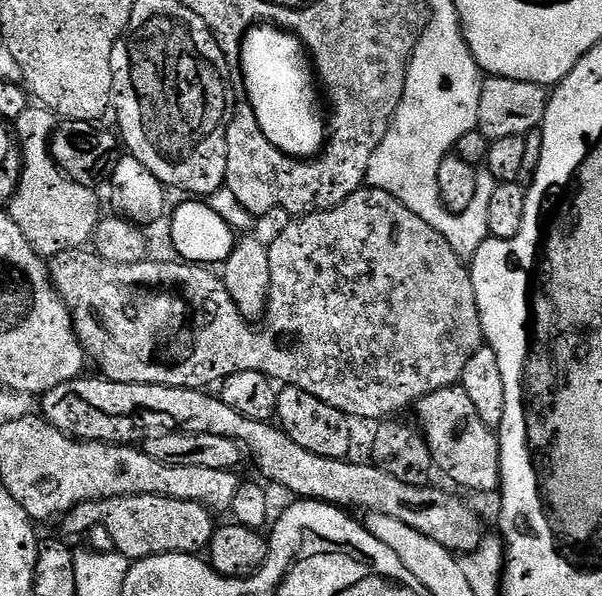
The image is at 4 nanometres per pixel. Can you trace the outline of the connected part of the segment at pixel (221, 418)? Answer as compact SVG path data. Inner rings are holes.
M104 377L87 378L75 379L75 391L95 407L109 413L132 411L135 415L149 411L153 415L164 415L186 434L213 433L213 437L229 438L243 448L249 459L255 462L256 469L269 482L292 491L300 500L331 503L344 509L360 507L363 513L395 517L397 521L405 521L409 529L425 533L425 537L437 541L437 545L452 553L470 552L473 547L471 539L479 535L478 517L457 496L438 491L435 485L405 485L405 481L385 473L382 467L370 462L351 463L342 459L317 457L317 453L301 449L301 445L297 445L297 441L293 441L293 437L285 434L282 427L274 422L262 423L241 417L241 413L237 413L237 409L229 409L229 405L225 405L218 394L207 395L211 393L206 390L170 388L169 385L117 384Z

